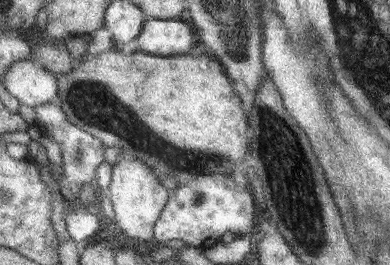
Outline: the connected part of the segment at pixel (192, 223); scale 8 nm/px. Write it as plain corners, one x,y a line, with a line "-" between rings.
199,175
191,185
179,185
177,189
173,189
173,193
175,195
169,199
155,229
155,241
179,239
189,247
211,249
221,243
225,233
251,235
255,229
255,199
251,191
243,193
231,179
231,175

